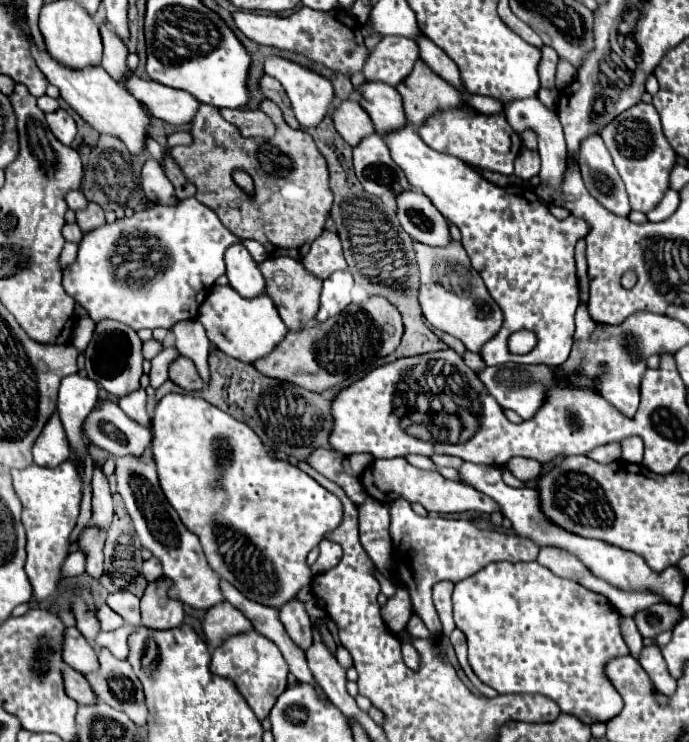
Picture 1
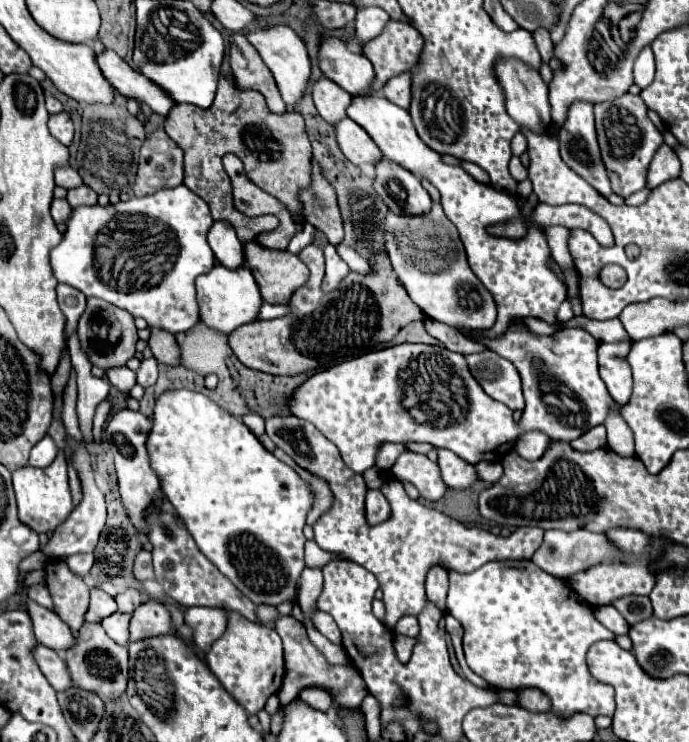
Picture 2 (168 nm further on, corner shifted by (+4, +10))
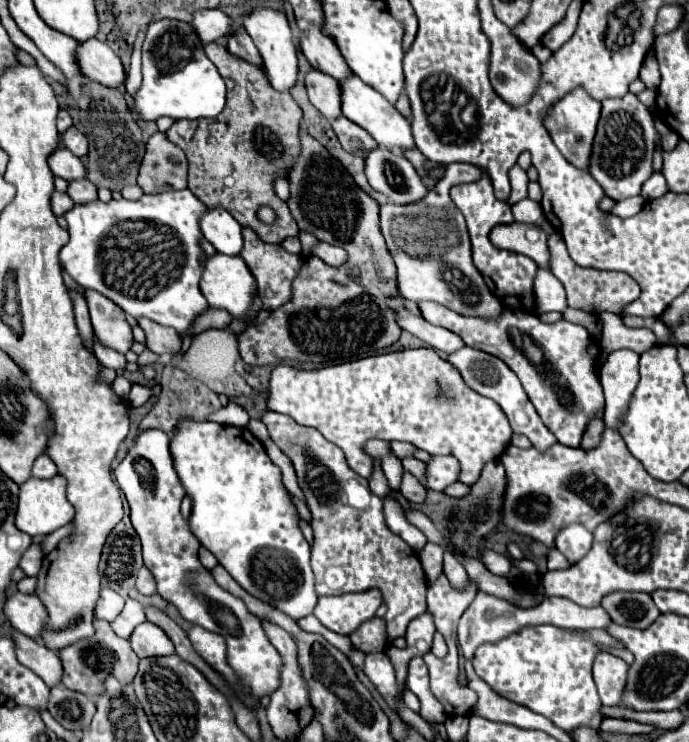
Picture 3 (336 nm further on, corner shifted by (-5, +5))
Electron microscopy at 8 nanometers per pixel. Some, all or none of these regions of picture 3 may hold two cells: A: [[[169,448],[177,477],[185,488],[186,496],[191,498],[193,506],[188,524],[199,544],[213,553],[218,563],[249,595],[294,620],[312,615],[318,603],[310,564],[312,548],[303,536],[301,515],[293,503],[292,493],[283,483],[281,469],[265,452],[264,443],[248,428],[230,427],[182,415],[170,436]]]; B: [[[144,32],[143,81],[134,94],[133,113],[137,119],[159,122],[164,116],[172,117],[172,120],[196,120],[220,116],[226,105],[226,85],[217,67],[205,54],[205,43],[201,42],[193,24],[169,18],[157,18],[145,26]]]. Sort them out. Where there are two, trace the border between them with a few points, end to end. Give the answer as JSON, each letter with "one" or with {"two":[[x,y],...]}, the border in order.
{"A":"one","B":"one"}

